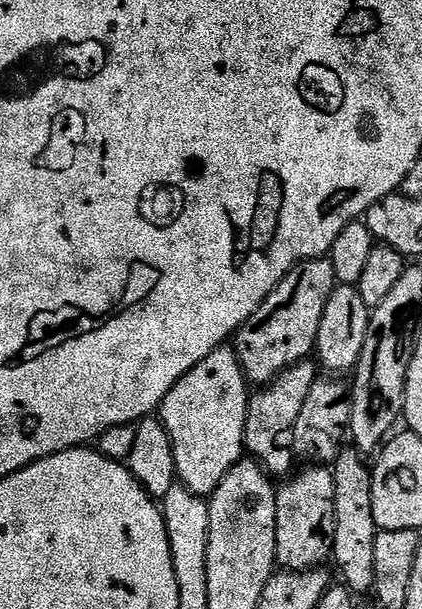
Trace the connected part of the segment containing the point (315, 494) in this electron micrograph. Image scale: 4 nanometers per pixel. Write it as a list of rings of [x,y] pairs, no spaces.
[[[304,466],[300,473],[289,475],[277,487],[276,490],[276,562],[281,569],[289,572],[310,572],[321,567],[320,564],[324,559],[328,560],[332,555],[332,535],[335,532],[335,514],[334,514],[334,478],[332,477],[333,469],[328,466]]]

